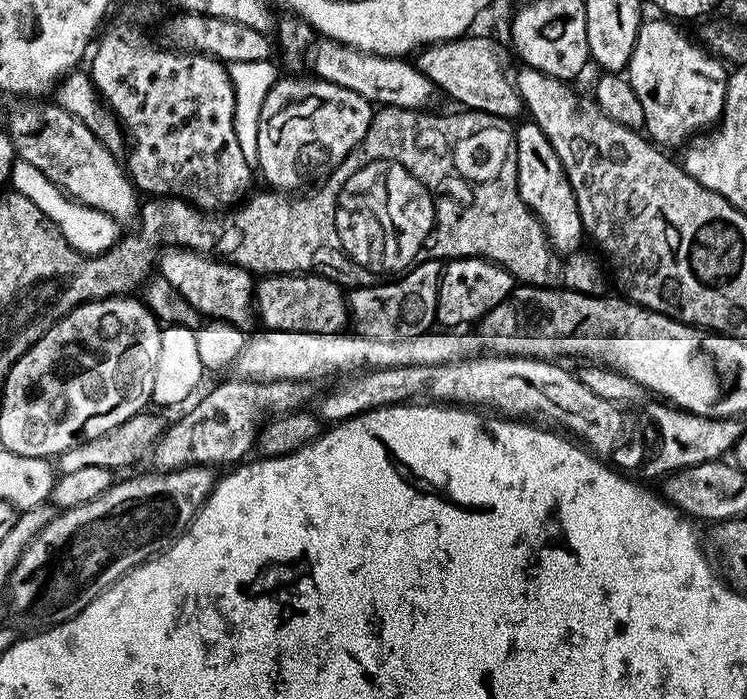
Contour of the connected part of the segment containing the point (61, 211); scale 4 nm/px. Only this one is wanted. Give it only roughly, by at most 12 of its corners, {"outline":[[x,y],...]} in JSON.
{"outline":[[13,163],[10,186],[39,205],[81,255],[119,239],[104,211],[70,199],[32,165]]}

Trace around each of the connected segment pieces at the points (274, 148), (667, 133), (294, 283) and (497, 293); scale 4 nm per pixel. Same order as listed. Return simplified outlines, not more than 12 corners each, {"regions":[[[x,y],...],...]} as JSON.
{"regions":[[[277,79],[255,163],[296,190],[363,142],[374,115],[354,90]],[[668,18],[641,23],[626,79],[657,146],[724,114],[729,69]],[[315,274],[265,275],[254,304],[269,331],[341,331],[339,285]],[[478,256],[444,264],[436,318],[445,329],[483,321],[514,277]]]}

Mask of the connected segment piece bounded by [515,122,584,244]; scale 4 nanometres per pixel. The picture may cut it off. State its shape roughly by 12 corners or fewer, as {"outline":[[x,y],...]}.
{"outline":[[537,124],[516,134],[516,189],[553,241],[584,232],[566,170]]}

